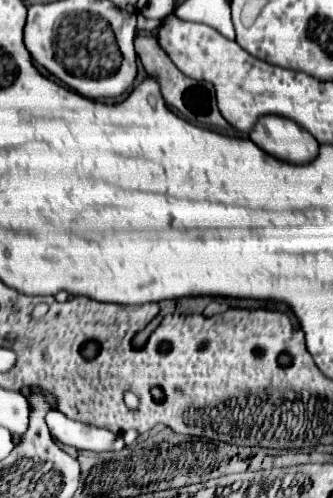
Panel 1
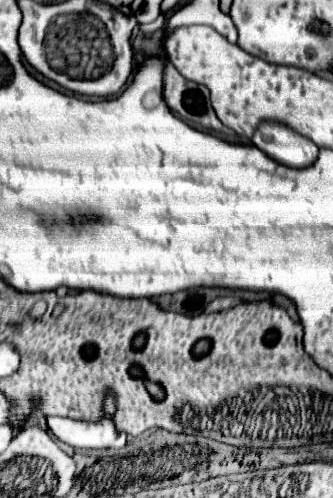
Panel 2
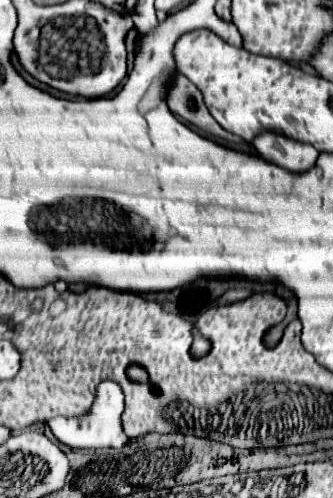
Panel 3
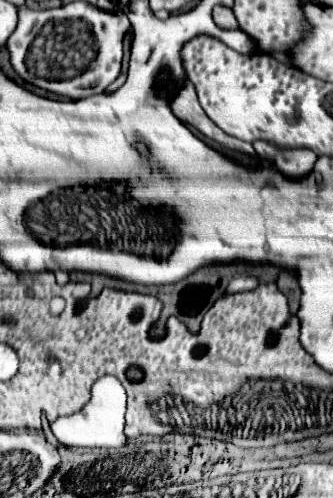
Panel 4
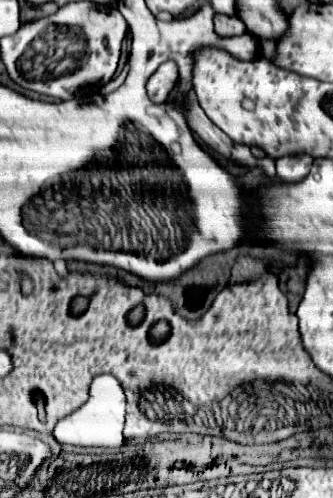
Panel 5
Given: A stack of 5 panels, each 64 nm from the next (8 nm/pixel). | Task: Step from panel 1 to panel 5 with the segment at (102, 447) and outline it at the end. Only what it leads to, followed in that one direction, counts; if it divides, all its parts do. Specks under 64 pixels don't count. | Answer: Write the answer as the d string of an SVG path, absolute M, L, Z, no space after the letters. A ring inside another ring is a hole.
M96 376L90 384L90 398L84 406L76 412L58 420L54 428L54 438L60 444L74 444L74 446L104 446L104 448L118 448L124 444L122 428L124 428L124 414L126 414L126 396L120 382L114 376Z

